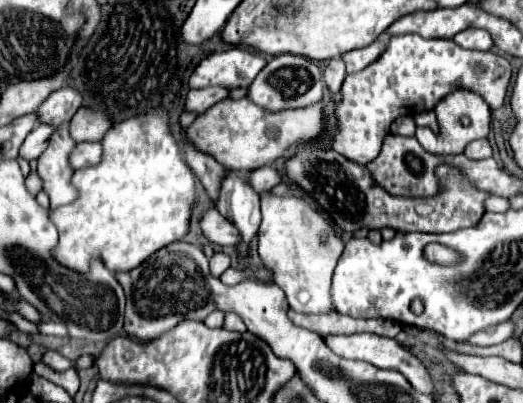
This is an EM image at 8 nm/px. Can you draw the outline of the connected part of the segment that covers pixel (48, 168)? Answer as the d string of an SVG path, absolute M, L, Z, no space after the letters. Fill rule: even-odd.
M61 126L51 140L49 148L39 156L37 172L43 180L43 190L51 198L51 210L71 204L77 198L77 188L71 184L73 168L69 166L69 154L73 152L75 142L67 126Z

